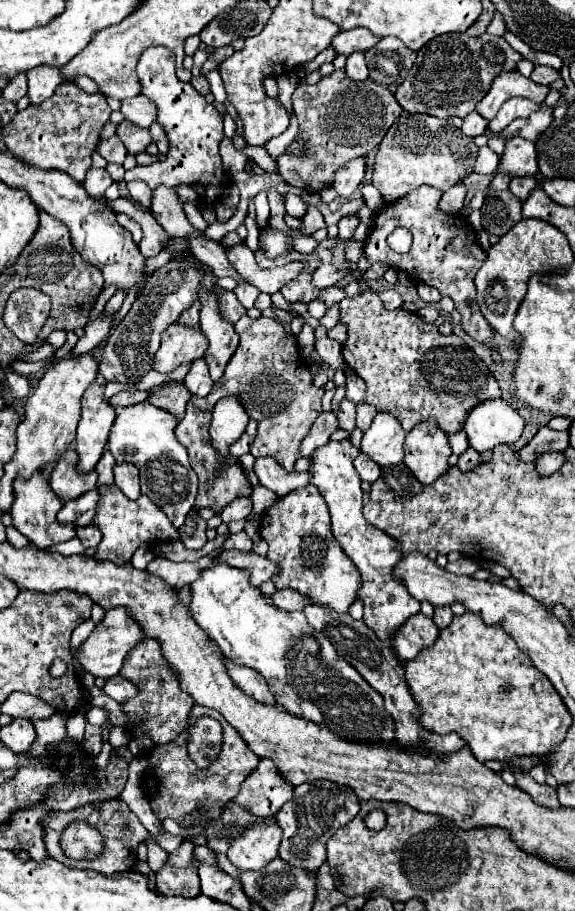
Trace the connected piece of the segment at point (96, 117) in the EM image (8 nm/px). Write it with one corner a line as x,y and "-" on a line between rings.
61,83
53,97
39,105
29,105
25,111
17,111
1,135
7,149
41,169
59,169
69,173
75,181
83,183
87,169
91,167
91,153
97,149
99,133
109,121
111,109
103,93
85,93
75,83

